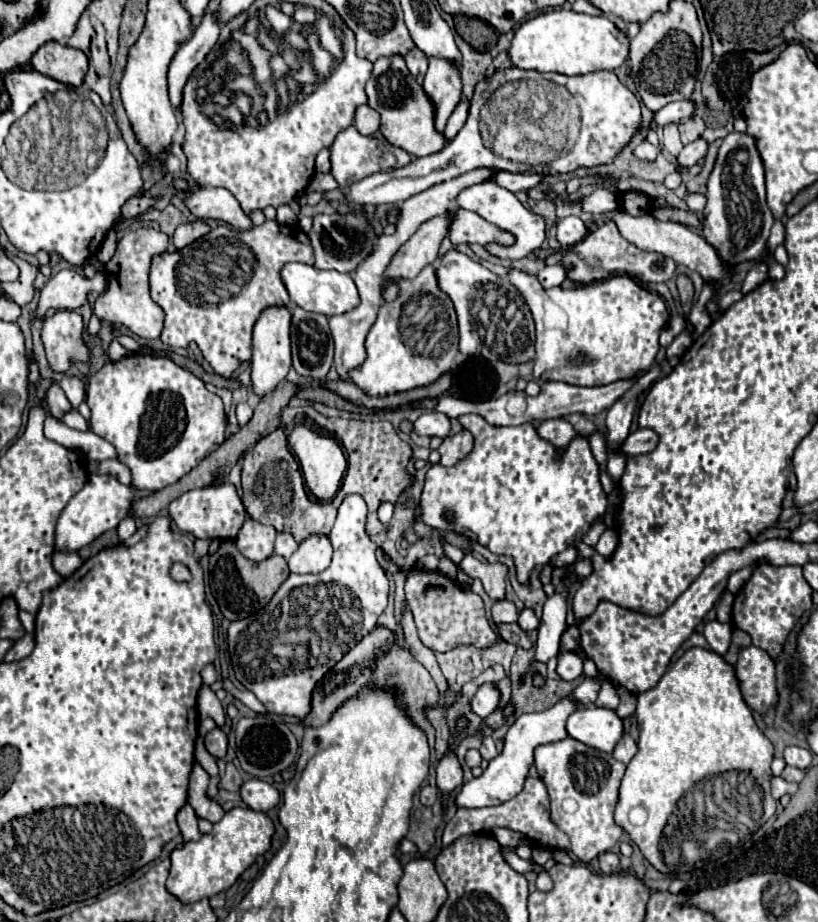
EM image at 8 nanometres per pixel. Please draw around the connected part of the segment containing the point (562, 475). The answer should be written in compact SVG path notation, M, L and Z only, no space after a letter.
M464 414L464 416L458 416L458 422L470 430L474 434L474 448L472 452L460 460L456 466L452 468L444 468L440 464L434 464L428 474L426 474L426 482L424 482L424 492L422 492L422 500L420 500L420 508L422 508L422 520L430 526L430 528L450 528L450 530L458 530L458 534L468 534L470 532L470 538L474 538L476 542L480 542L482 546L486 546L490 552L494 554L508 554L514 562L516 562L516 578L520 578L522 582L520 584L528 584L530 582L530 574L532 570L538 566L538 564L548 564L556 554L560 554L562 550L566 550L570 544L576 544L578 540L584 538L584 534L592 528L592 524L596 520L600 520L606 512L606 506L608 506L608 496L604 494L602 490L602 484L600 484L600 466L598 462L594 460L592 456L592 450L590 450L590 442L584 438L584 436L576 436L568 446L566 450L558 452L556 446L552 446L550 442L542 440L538 434L536 434L536 428L532 424L520 424L520 426L508 426L508 428L496 428L496 426L490 426L482 416L478 414Z

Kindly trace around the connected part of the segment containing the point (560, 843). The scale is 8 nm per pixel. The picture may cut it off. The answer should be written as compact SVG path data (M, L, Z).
M526 778L526 784L524 784L522 792L518 796L514 796L512 800L500 804L500 806L492 806L492 808L458 808L454 818L492 818L494 826L504 826L504 828L510 828L514 832L522 832L524 836L530 838L530 842L534 840L542 848L548 848L548 850L568 850L570 848L568 836L564 832L560 832L556 828L556 824L550 820L550 800L548 800L546 786L540 778Z

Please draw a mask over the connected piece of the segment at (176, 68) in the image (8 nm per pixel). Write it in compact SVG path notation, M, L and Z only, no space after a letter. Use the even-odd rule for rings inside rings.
M206 14L202 24L198 24L192 40L184 44L172 58L172 64L168 70L168 90L170 90L170 102L176 108L176 112L180 112L182 90L184 90L184 84L188 82L188 76L214 48L214 44L218 42L218 34L220 34L220 28L214 14Z

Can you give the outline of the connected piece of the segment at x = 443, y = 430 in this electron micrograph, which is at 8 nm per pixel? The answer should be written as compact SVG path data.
M428 412L414 420L414 432L418 436L440 436L446 438L450 432L450 418L440 412Z

